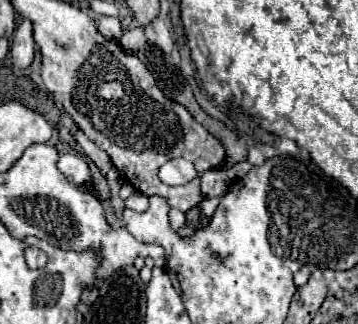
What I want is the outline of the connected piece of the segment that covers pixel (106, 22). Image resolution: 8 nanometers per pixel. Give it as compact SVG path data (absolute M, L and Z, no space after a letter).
M103 17L97 27L99 27L99 33L103 37L107 37L107 39L111 39L111 41L119 41L121 39L123 31L121 31L121 23L119 23L117 17Z

